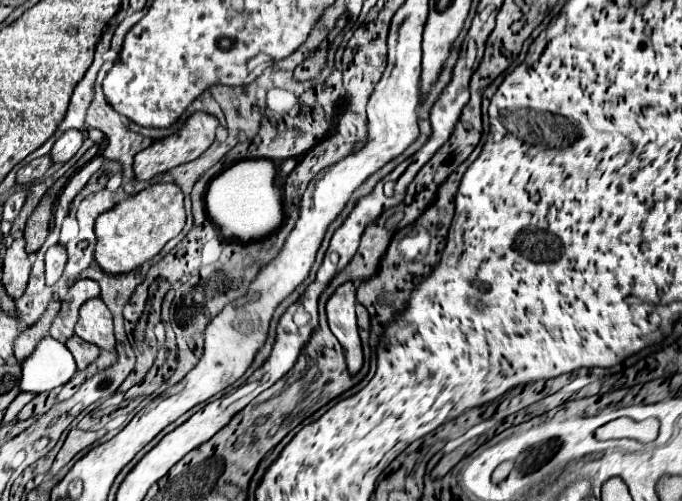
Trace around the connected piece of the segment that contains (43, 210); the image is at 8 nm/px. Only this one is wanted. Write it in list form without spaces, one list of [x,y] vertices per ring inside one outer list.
[[[45,195],[41,199],[41,203],[37,205],[37,209],[33,211],[33,215],[27,219],[27,227],[25,227],[27,253],[35,253],[45,243],[47,233],[49,233],[51,213],[53,213],[53,199],[49,195]]]

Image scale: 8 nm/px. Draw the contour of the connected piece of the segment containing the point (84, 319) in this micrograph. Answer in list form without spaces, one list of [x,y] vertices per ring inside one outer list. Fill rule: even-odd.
[[[99,297],[89,299],[79,309],[79,321],[75,325],[75,335],[79,335],[83,341],[97,345],[99,349],[105,349],[105,351],[115,349],[111,311]]]

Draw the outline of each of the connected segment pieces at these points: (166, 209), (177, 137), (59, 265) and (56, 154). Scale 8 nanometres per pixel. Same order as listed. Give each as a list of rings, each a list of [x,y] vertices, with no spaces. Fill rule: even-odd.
[[[155,183],[149,185],[147,189],[143,189],[141,193],[133,195],[131,199],[125,199],[121,203],[117,203],[113,209],[105,211],[103,215],[99,215],[97,223],[95,223],[95,235],[97,235],[97,247],[95,247],[95,261],[97,265],[111,275],[119,275],[119,273],[129,273],[133,269],[137,269],[139,265],[143,265],[145,261],[153,259],[167,241],[171,241],[173,237],[177,237],[181,233],[185,225],[185,207],[183,207],[183,191],[175,185],[175,183]]]
[[[201,111],[193,113],[187,119],[187,123],[183,125],[183,129],[179,133],[169,135],[165,139],[159,139],[159,141],[155,141],[153,145],[149,145],[147,149],[143,149],[143,151],[139,151],[135,155],[135,163],[133,163],[135,177],[139,177],[139,181],[149,181],[157,173],[165,173],[165,171],[169,171],[169,169],[173,169],[177,165],[183,165],[187,161],[197,159],[215,141],[215,129],[217,129],[217,125],[219,125],[219,121],[213,115],[201,113]]]
[[[53,245],[47,253],[45,253],[45,281],[47,287],[55,285],[65,269],[67,263],[67,253],[63,245]]]
[[[79,129],[65,131],[55,141],[55,145],[53,145],[53,151],[51,151],[53,163],[65,163],[65,161],[69,161],[79,151],[81,145],[83,145],[83,133]]]

